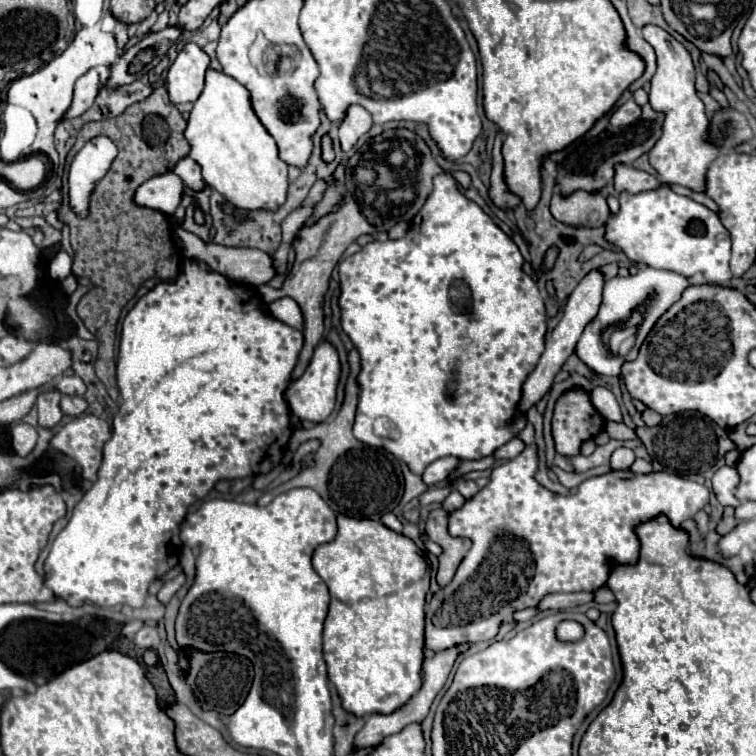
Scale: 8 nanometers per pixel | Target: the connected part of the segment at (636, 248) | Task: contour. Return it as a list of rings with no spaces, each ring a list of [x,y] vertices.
[[[670,188],[640,194],[620,194],[620,212],[606,222],[606,238],[622,248],[632,264],[672,270],[686,278],[702,274],[710,284],[732,280],[730,272],[730,234],[718,220],[718,214],[690,198],[678,196]]]

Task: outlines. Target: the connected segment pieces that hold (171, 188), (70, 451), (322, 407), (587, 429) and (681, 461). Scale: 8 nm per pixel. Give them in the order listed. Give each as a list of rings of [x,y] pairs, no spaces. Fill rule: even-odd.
[[[166,172],[146,180],[134,194],[134,204],[152,208],[162,214],[174,214],[184,194],[184,182],[174,174]]]
[[[78,416],[72,418],[50,442],[62,454],[72,456],[84,470],[84,478],[96,480],[102,448],[110,438],[110,428],[104,420],[96,416]]]
[[[322,340],[318,344],[318,348],[314,350],[314,356],[312,356],[306,372],[298,380],[294,380],[294,384],[290,384],[290,388],[286,390],[288,404],[290,404],[292,412],[300,420],[312,420],[312,422],[326,420],[330,416],[330,412],[334,410],[340,372],[342,372],[342,366],[340,366],[340,358],[338,358],[334,344],[330,344],[328,340]]]
[[[582,386],[566,390],[554,406],[552,436],[556,452],[562,456],[578,456],[586,440],[604,432],[606,420],[592,406],[588,392]]]
[[[680,412],[666,416],[658,426],[648,428],[636,428],[636,436],[644,442],[654,470],[672,472],[678,476],[690,476],[690,474],[702,474],[710,470],[718,458],[722,458],[728,450],[736,450],[736,444],[728,438],[726,430],[722,428],[722,434],[718,432],[718,426],[702,416],[700,412]]]

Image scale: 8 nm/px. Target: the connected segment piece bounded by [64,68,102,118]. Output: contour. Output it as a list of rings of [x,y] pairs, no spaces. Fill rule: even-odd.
[[[94,68],[90,72],[86,72],[84,76],[80,76],[74,86],[74,100],[72,100],[70,112],[66,112],[64,118],[74,118],[74,116],[80,116],[82,112],[86,112],[90,108],[90,104],[94,104],[94,98],[98,96],[100,88],[102,88],[102,82]]]

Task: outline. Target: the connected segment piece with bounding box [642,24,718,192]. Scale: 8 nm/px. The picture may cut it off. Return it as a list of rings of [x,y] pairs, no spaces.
[[[646,24],[642,28],[644,40],[656,50],[658,56],[658,68],[652,76],[650,86],[650,104],[654,110],[660,110],[666,114],[662,138],[658,144],[650,150],[650,164],[658,170],[658,178],[662,182],[674,182],[686,188],[692,188],[696,192],[704,192],[704,174],[710,162],[718,156],[718,148],[714,148],[710,142],[706,142],[706,128],[708,118],[704,114],[704,104],[696,96],[694,88],[694,62],[690,52],[666,30],[654,24]]]

